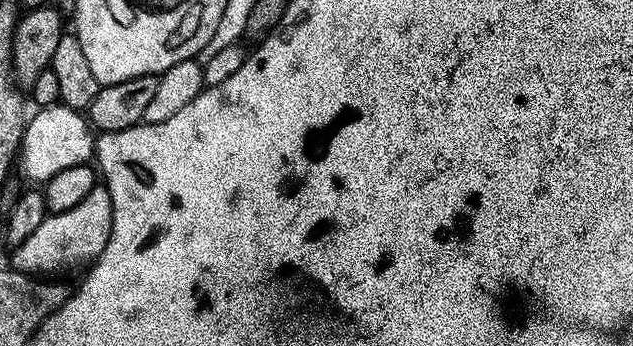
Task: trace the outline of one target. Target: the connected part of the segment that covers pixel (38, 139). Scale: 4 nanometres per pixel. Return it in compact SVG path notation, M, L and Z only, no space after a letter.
M62 104L44 106L26 119L23 140L17 153L17 170L28 178L31 184L46 184L57 172L65 168L81 166L92 161L95 152L93 130L80 111Z

